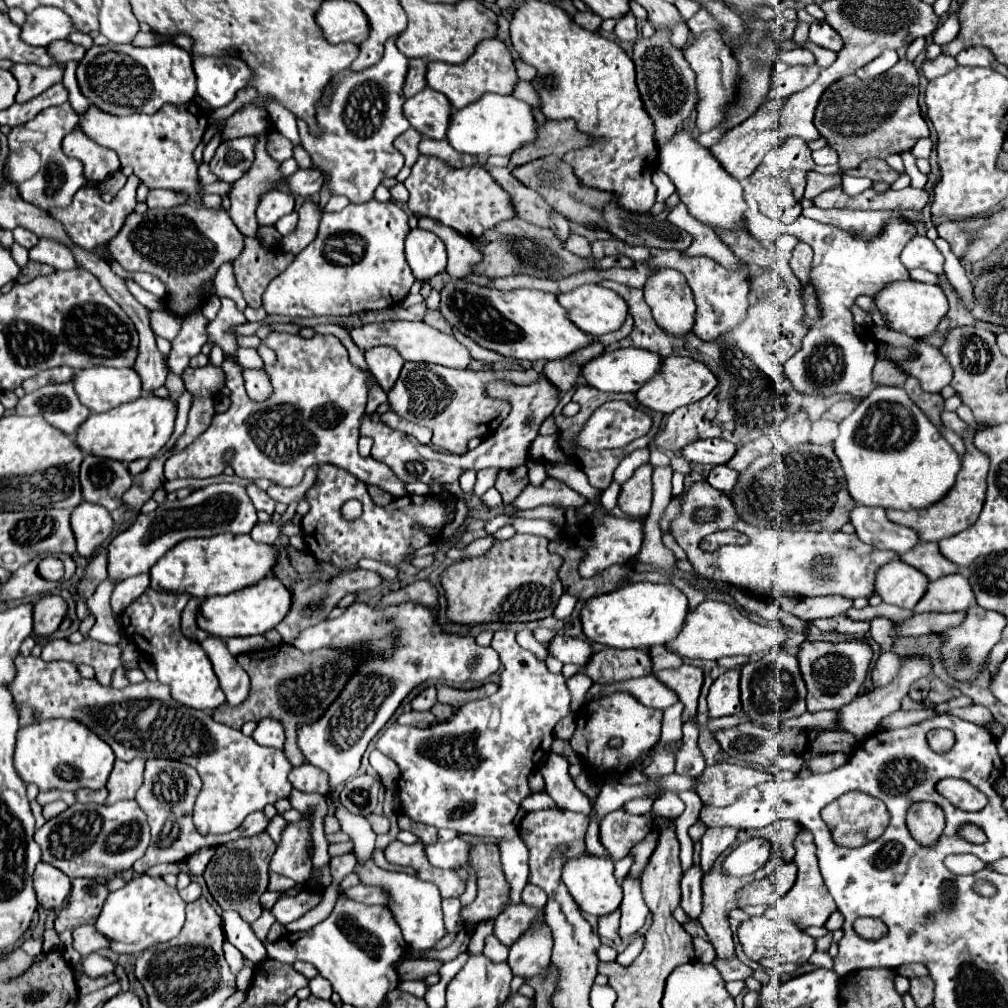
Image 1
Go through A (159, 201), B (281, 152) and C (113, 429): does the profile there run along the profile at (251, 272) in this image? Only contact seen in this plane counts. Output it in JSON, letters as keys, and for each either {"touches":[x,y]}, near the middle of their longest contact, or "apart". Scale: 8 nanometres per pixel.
{"A":"apart","B":"apart","C":"apart"}

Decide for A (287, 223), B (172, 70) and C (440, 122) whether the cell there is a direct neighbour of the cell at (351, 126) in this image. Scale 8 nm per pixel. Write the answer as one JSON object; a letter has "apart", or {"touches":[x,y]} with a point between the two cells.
{"A":"apart","B":"apart","C":{"touches":[404,115]}}

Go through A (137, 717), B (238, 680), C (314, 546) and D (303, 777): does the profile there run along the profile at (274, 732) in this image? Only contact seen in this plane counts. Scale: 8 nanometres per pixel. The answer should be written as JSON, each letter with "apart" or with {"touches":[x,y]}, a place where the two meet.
{"A":{"touches":[264,745]},"B":"apart","C":"apart","D":"apart"}

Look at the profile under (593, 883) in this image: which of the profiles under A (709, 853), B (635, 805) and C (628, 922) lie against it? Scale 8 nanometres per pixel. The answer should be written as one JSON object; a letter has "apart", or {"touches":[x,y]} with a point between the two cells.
{"A":"apart","B":"apart","C":{"touches":[622,894]}}

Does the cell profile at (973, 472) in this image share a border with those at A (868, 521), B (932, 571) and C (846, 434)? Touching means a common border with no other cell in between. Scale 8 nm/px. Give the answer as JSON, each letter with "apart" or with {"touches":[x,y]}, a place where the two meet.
{"A":{"touches":[902,525]},"B":{"touches":[928,541]},"C":{"touches":[932,503]}}

